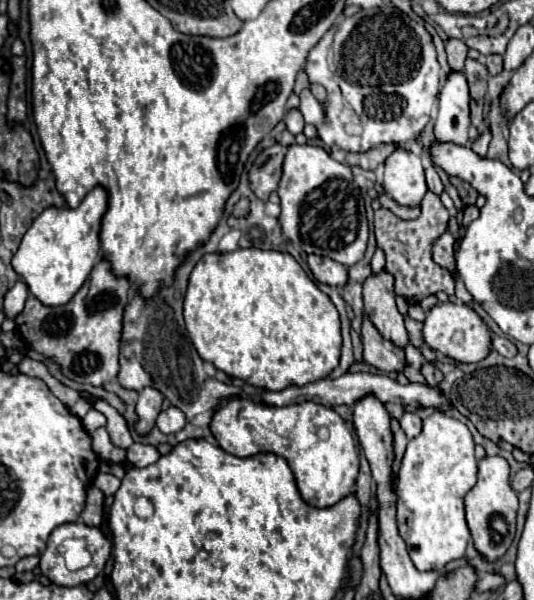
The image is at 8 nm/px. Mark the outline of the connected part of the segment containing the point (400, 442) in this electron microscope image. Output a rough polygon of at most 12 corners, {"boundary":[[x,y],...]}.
{"boundary":[[391,419],[395,435],[395,463],[393,473],[397,475],[403,453],[405,453],[407,437],[401,431],[397,419]]}

